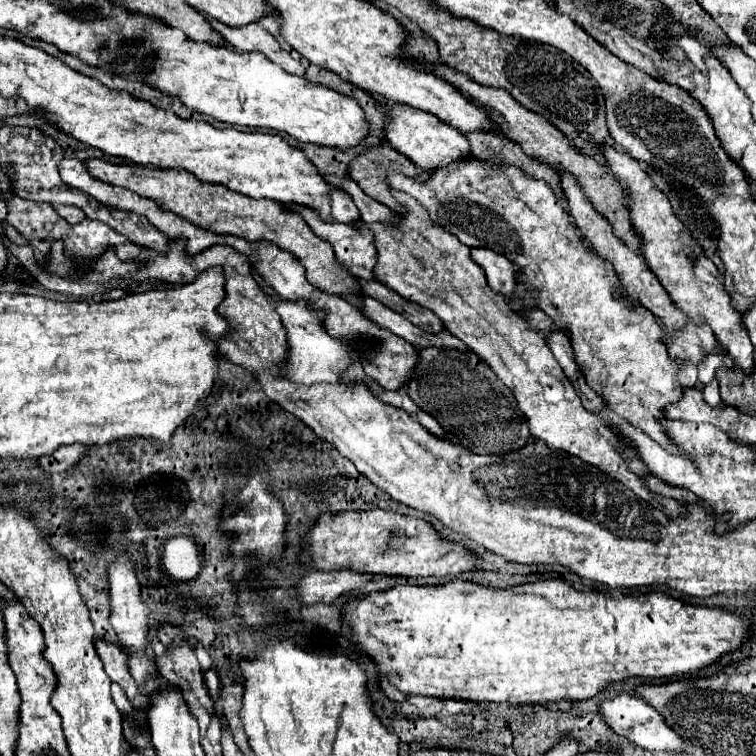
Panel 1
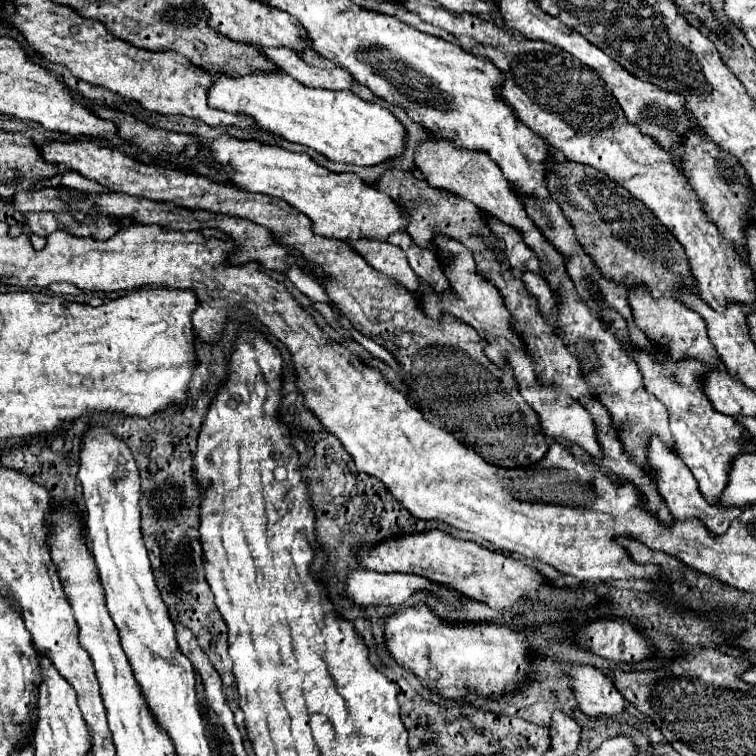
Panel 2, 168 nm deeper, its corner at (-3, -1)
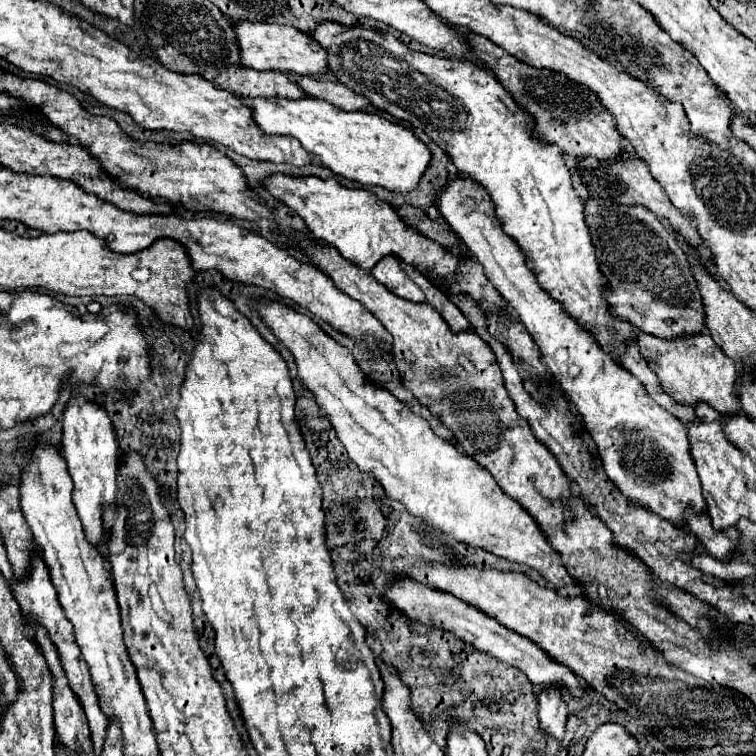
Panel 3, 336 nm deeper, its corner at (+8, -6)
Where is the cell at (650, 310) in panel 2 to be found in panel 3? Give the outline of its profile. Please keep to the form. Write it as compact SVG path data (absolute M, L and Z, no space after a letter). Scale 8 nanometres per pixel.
M637 329L637 345L641 349L641 355L647 359L649 367L657 373L661 379L661 387L665 393L669 393L677 403L697 407L699 403L711 405L721 415L739 415L741 401L737 393L737 381L739 371L733 359L725 357L717 343L713 343L711 335L691 335L691 339L657 339L653 335L647 335Z

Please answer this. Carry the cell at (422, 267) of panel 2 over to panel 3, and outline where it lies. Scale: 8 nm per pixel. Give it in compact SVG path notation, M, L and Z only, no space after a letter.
M401 263L403 271L411 277L413 283L417 283L421 287L421 291L425 293L425 297L429 299L429 305L437 309L437 313L445 319L445 323L449 325L449 329L453 333L463 333L463 331L469 331L469 321L463 317L463 313L459 311L459 307L455 303L451 303L451 299L441 293L437 287L433 287L417 269L413 269L411 265L405 265Z

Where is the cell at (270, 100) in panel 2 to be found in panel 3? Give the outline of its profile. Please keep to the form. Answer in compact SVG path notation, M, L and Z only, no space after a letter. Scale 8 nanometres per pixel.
M243 97L243 101L253 109L253 117L265 133L295 137L309 153L317 155L327 169L331 169L333 173L337 173L345 179L357 181L361 185L379 185L379 187L393 191L393 193L409 193L417 187L419 179L423 177L425 169L431 163L429 147L421 139L417 139L411 129L407 129L401 123L391 123L385 117L375 115L375 113L337 111L337 107L333 107L321 99L313 99L313 97L297 99L297 101L293 101L293 99L249 99L249 97Z

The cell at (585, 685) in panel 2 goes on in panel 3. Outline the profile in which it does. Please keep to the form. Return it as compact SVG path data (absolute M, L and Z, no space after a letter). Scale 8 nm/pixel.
M401 579L397 583L391 583L387 593L385 593L385 599L395 603L401 611L405 611L413 621L421 623L421 625L431 625L431 627L437 627L437 629L445 629L453 635L457 635L459 639L463 639L465 643L473 645L475 649L479 651L487 651L491 653L495 659L501 659L501 661L507 661L511 665L515 665L517 669L521 669L531 683L535 685L551 685L551 683L559 683L559 685L565 685L569 687L571 695L573 697L583 697L585 693L585 687L579 683L579 679L575 677L575 673L553 661L541 647L537 647L531 639L527 637L521 637L519 633L503 627L497 619L489 617L487 613L483 613L481 609L473 607L473 605L467 605L465 601L453 597L453 595L447 595L445 591L437 591L435 587L425 587L423 583L417 583L413 579Z

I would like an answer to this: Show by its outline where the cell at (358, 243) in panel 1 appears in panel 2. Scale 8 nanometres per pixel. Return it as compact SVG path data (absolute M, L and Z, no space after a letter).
M348 238L348 246L352 246L370 266L374 266L374 270L390 276L394 282L398 282L408 290L418 290L420 286L416 282L418 278L412 272L406 254L400 250L400 246L376 238L358 238L358 240Z

